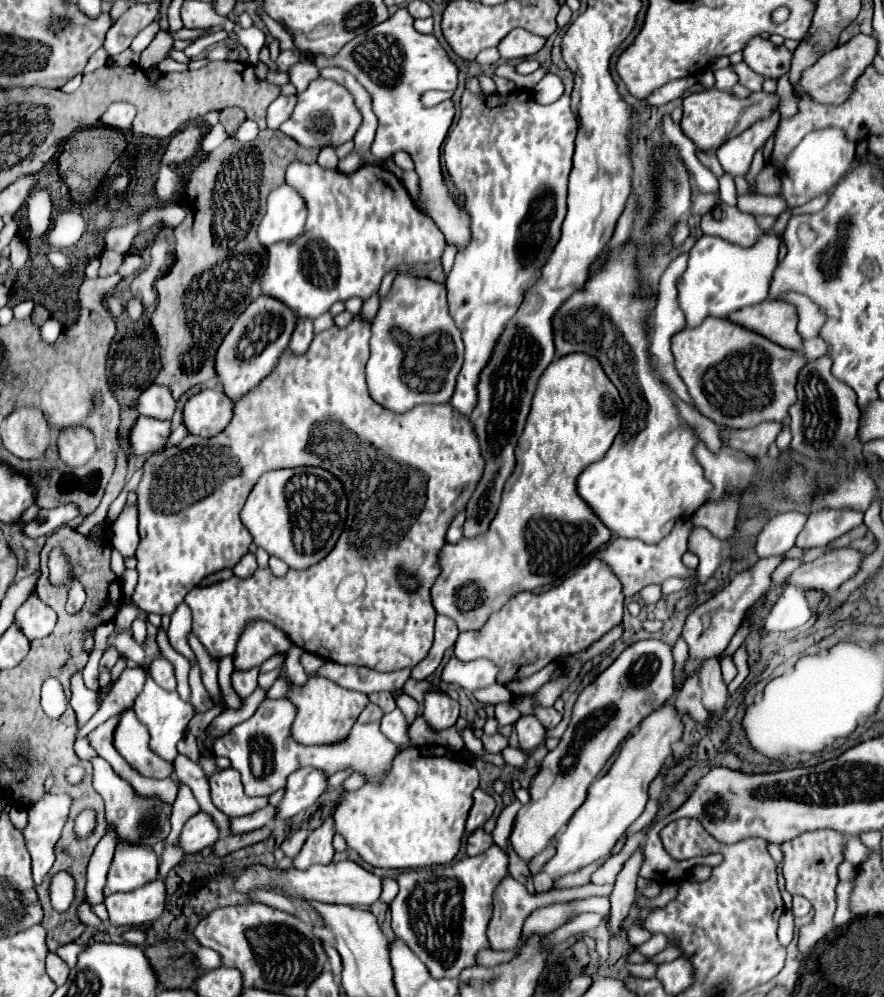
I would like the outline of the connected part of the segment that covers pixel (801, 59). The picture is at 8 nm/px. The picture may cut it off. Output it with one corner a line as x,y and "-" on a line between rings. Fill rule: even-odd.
808,40
802,42
802,44
796,48
796,52
794,52
794,56
792,56
792,68
790,68
790,82
792,82
792,86
794,86
794,82
800,78
802,70
806,70
808,66
812,66
816,60
818,60
818,58
816,58
816,54
812,52
812,46
808,44

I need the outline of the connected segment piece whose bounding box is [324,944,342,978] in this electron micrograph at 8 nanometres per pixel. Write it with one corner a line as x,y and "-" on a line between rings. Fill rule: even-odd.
324,945
325,952
328,956
328,960
330,962
331,971
333,975
337,978
341,975
342,972
342,961
339,953
332,947
328,945

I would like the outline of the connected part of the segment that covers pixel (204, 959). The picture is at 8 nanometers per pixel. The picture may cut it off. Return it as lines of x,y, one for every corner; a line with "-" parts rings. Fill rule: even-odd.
198,948
194,952
194,956
198,960
198,968
202,968
202,970
212,970
212,968
218,968
220,966
218,952
214,952
210,948

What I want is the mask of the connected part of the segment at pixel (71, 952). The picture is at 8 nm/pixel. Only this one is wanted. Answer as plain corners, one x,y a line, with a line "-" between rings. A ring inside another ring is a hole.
72,942
72,944
64,944
64,946
60,946
58,950
56,950
56,954
72,968
74,966
74,962
78,960
78,954
82,952
82,946
78,946
76,942

